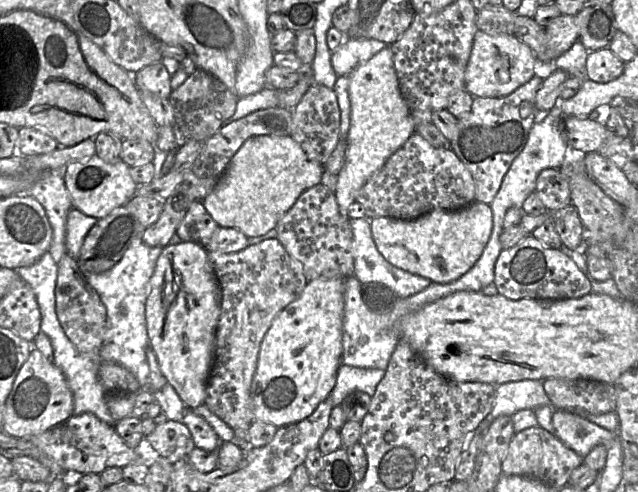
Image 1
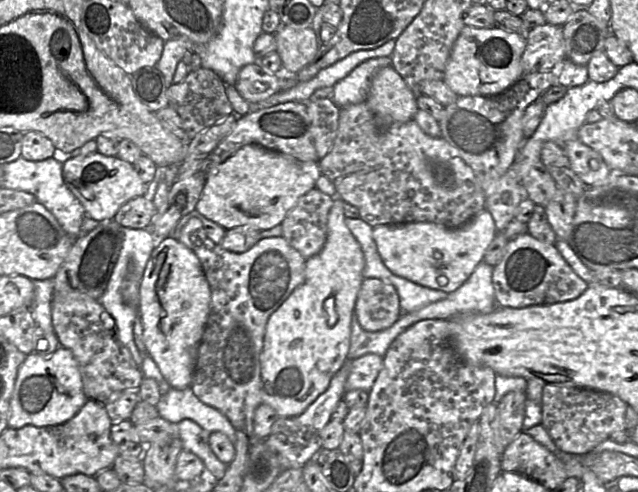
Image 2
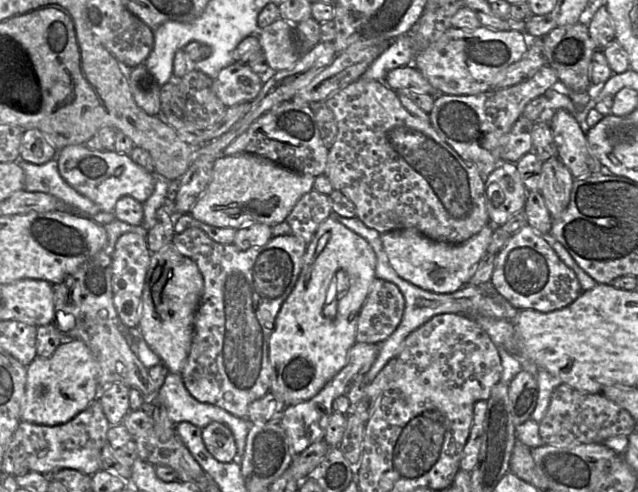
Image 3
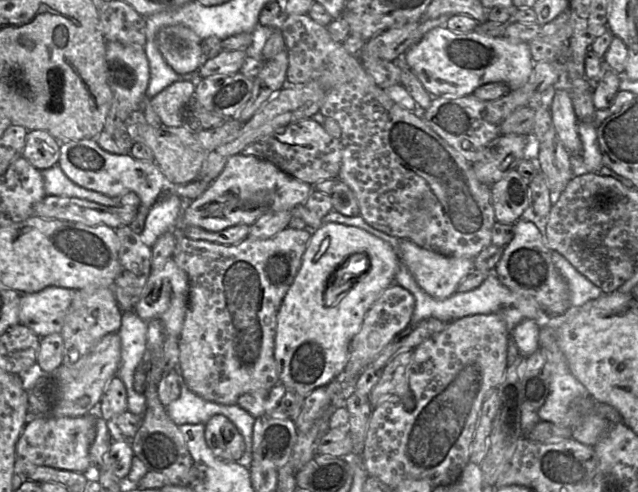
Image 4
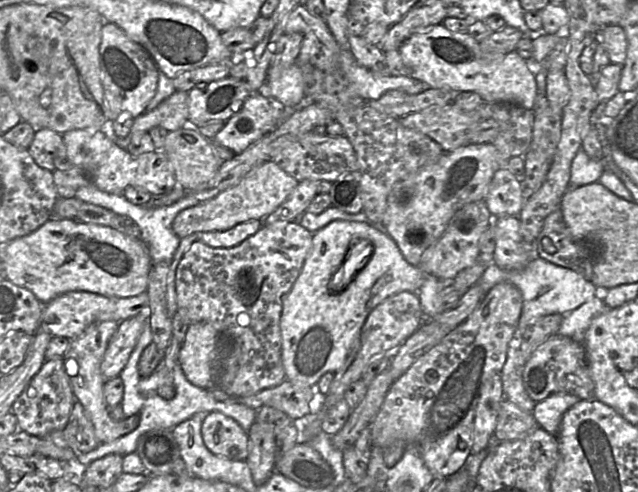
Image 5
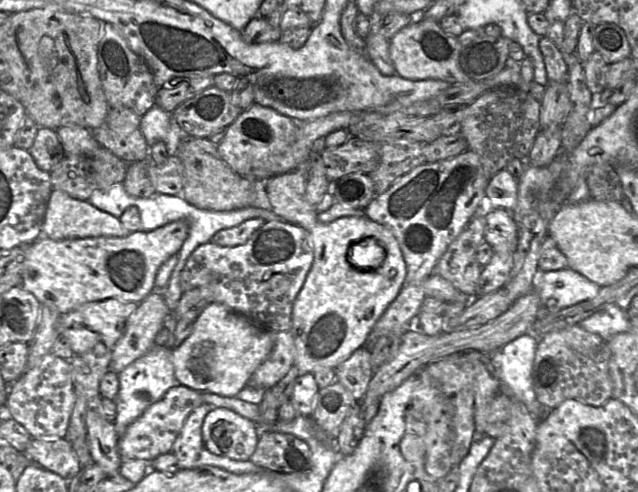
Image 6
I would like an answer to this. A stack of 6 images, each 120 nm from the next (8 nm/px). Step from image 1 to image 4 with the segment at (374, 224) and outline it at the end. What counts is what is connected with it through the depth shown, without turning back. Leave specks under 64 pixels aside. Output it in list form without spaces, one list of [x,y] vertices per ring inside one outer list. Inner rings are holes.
[[[400,239],[398,256],[417,284],[436,299],[446,299],[454,294],[461,280],[474,270],[474,258],[445,256],[419,247],[409,239]]]

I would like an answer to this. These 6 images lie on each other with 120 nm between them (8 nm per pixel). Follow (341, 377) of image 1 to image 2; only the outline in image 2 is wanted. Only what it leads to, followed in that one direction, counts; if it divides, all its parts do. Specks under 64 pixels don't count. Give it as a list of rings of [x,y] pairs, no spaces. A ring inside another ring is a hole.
[[[374,353],[352,360],[345,391],[361,389],[369,393],[382,370],[383,362],[384,357]]]

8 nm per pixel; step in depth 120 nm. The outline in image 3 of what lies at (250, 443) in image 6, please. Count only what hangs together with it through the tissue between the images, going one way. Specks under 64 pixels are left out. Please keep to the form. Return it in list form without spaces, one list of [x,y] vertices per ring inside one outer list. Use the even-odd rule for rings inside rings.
[[[211,422],[202,429],[203,442],[210,454],[219,462],[233,462],[237,446],[230,429],[219,422]]]

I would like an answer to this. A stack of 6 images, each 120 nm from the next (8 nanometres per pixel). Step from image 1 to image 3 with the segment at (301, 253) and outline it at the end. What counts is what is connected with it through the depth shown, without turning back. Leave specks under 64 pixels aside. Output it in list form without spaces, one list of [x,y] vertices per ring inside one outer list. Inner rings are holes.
[[[311,190],[297,201],[286,221],[292,229],[292,234],[303,239],[308,244],[320,224],[331,213],[332,206],[329,195]]]

